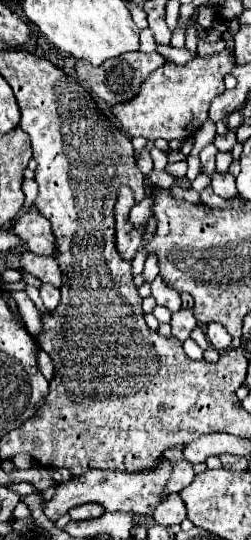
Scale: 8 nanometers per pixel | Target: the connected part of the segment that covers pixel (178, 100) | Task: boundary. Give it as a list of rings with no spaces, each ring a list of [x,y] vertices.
[[[227,50],[215,56],[193,58],[191,62],[183,66],[167,62],[167,66],[161,66],[159,70],[155,70],[141,84],[141,90],[139,94],[135,94],[135,98],[109,106],[109,112],[113,114],[113,118],[121,122],[123,132],[127,132],[131,138],[133,136],[143,136],[147,140],[191,138],[207,120],[211,100],[225,92],[223,78],[225,74],[233,70],[233,66],[235,66],[235,60],[231,58]]]

